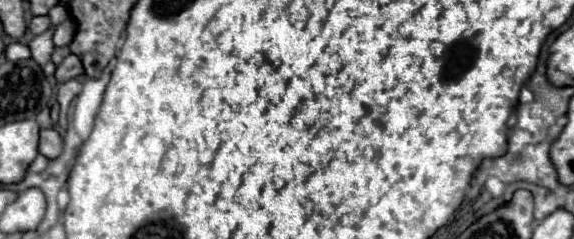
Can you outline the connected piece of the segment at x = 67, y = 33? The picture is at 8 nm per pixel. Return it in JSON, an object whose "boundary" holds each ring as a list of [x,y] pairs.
{"boundary":[[[69,19],[55,29],[53,43],[55,43],[55,47],[63,47],[63,45],[69,45],[73,41],[73,37],[75,37],[75,23]]]}

